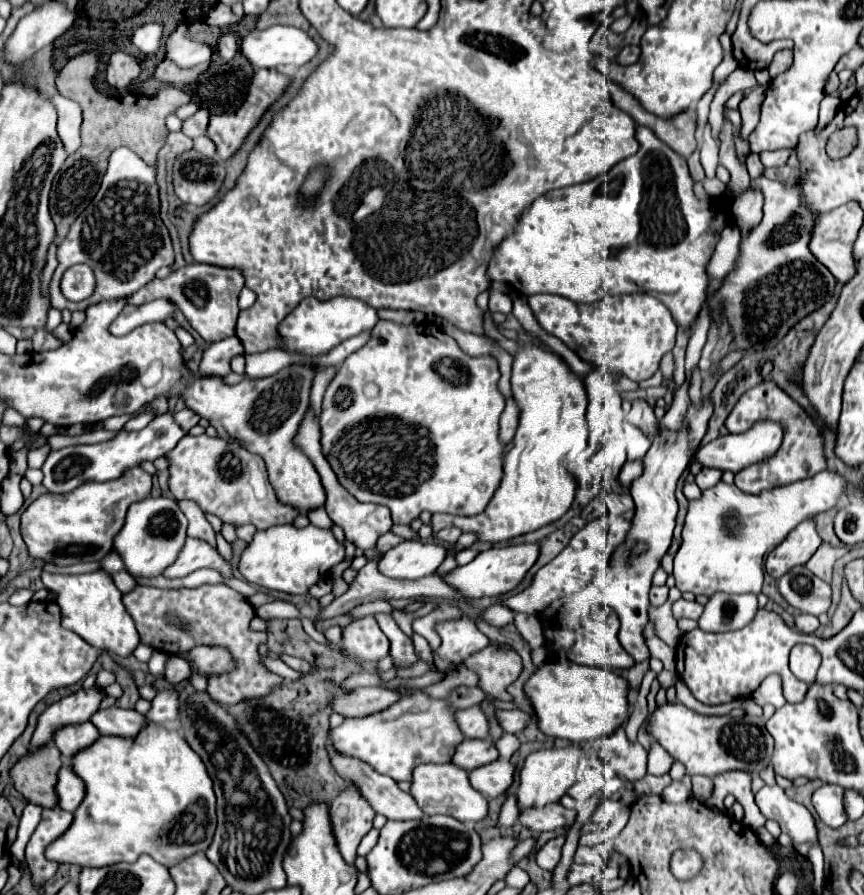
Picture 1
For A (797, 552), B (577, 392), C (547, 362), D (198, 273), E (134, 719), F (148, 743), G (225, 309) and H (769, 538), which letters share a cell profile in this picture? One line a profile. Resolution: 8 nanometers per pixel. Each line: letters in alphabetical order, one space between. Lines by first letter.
A
B C
D G
E
F
H

